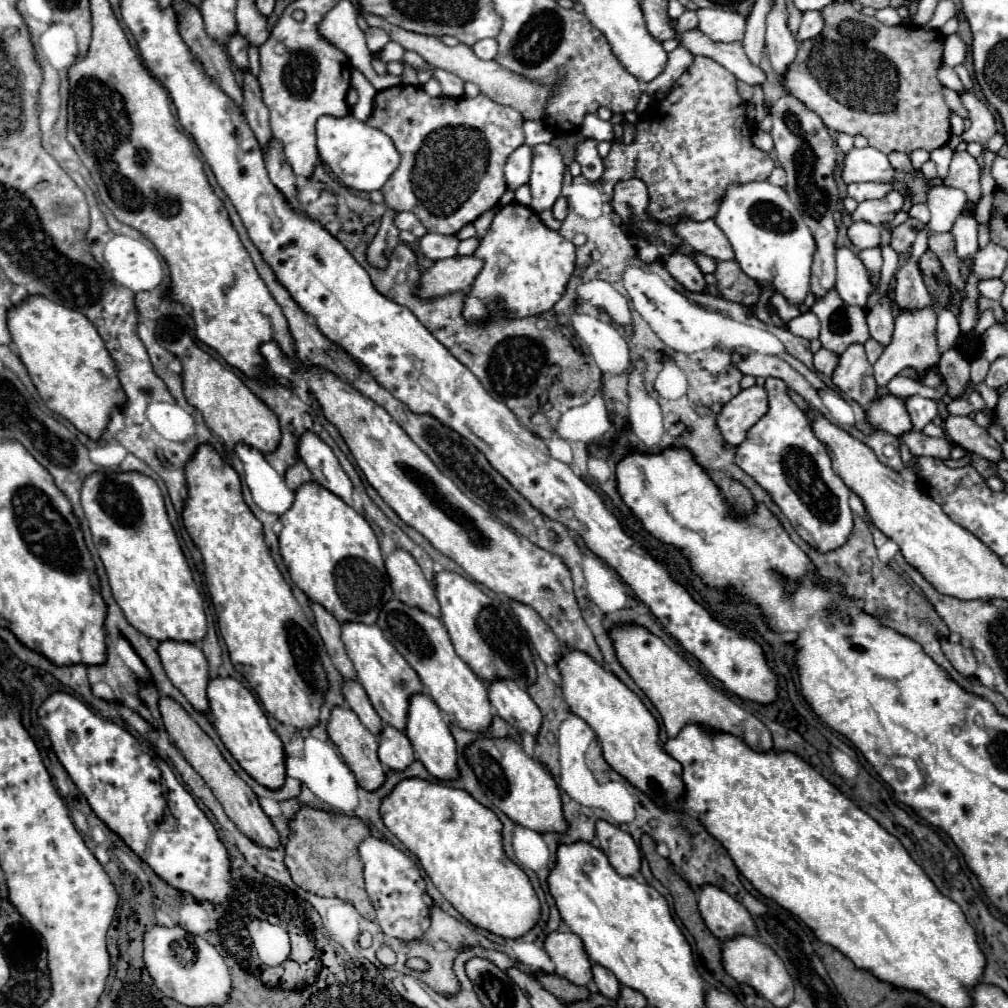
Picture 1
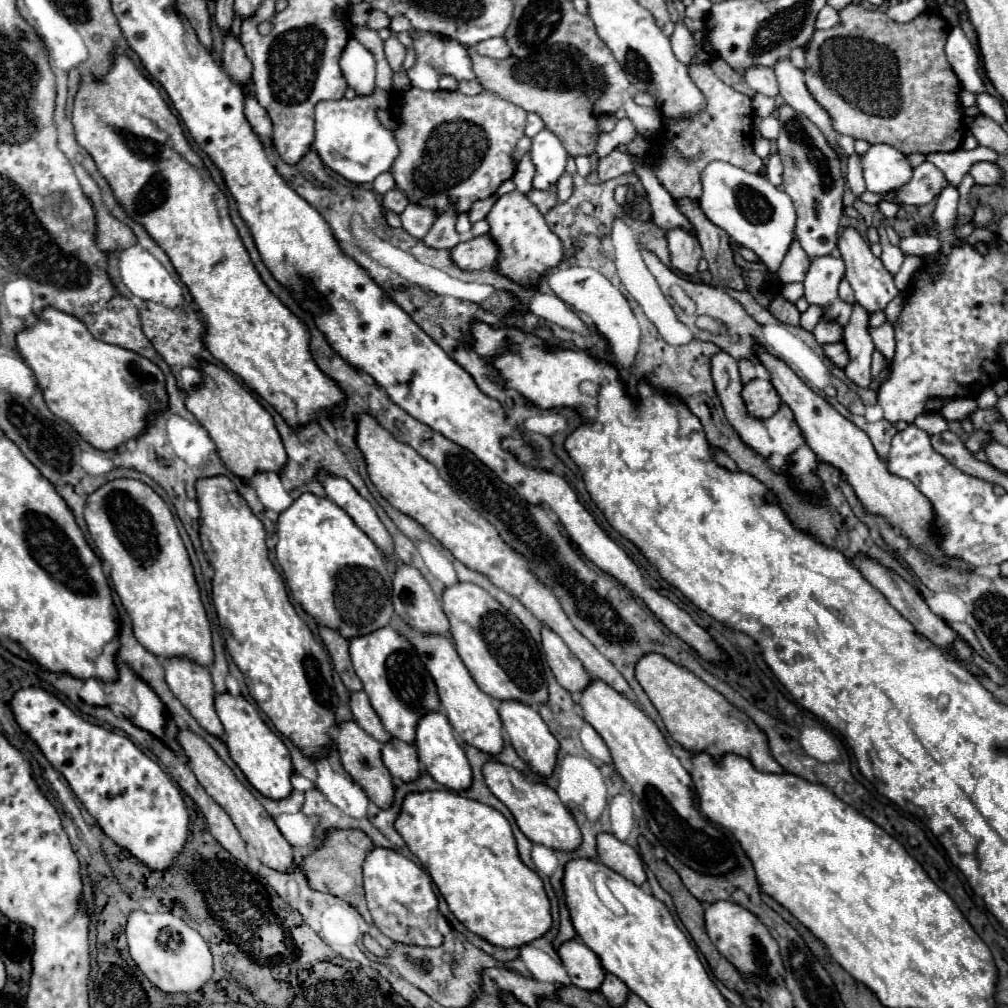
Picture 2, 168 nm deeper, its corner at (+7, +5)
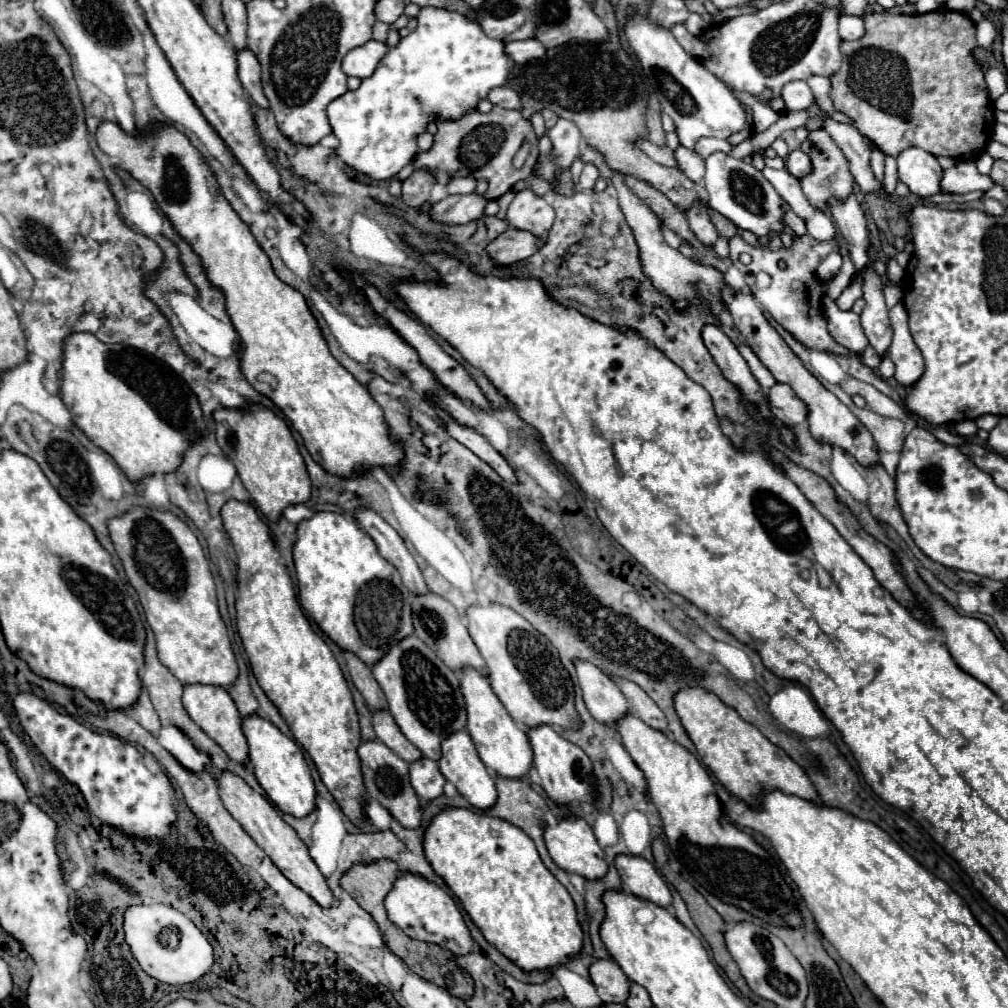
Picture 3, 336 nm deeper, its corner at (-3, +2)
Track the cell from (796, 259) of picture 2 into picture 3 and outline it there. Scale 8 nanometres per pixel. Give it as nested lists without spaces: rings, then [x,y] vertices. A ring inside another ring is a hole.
[[[785,203],[783,205],[785,209],[787,209],[787,213],[785,213],[785,223],[787,223],[787,227],[797,235],[797,237],[801,237],[801,235],[807,235],[807,227],[805,227],[805,221],[801,219],[801,217],[797,217],[791,209],[789,209],[789,205]]]

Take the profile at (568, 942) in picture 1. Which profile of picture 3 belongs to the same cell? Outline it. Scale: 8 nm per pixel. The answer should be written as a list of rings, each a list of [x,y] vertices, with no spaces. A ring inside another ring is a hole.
[[[597,959],[589,967],[589,975],[603,1003],[625,1003],[629,979],[613,959]]]

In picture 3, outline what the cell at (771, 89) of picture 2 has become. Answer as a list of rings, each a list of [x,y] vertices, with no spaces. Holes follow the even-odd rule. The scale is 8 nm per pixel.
[[[793,81],[793,83],[785,83],[785,87],[781,89],[781,99],[785,101],[787,109],[795,109],[795,111],[803,111],[809,105],[813,105],[813,93],[809,91],[805,81]]]

